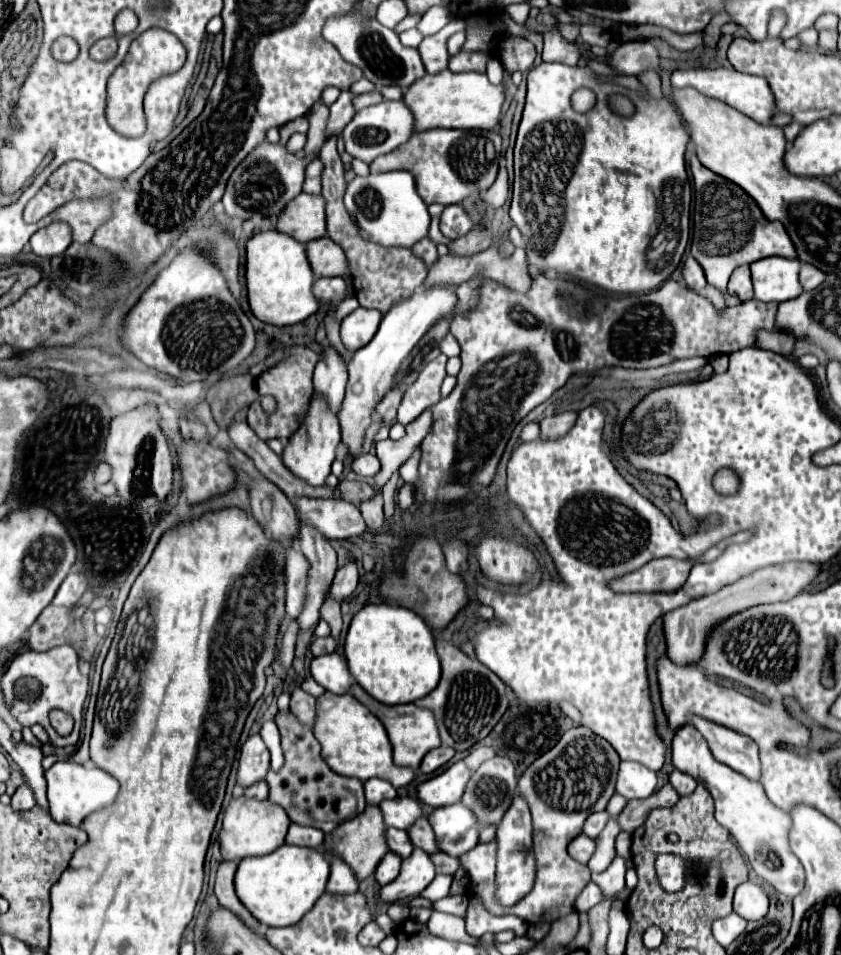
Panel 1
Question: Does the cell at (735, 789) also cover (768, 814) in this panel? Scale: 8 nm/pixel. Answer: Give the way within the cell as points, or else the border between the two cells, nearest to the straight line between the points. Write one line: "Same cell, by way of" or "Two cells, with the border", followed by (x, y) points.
Same cell, by way of (752, 800)

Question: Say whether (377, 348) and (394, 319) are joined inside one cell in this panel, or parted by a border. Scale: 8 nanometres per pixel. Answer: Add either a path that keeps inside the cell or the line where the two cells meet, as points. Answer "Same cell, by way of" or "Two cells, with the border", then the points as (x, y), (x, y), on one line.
Same cell, by way of (387, 334)

